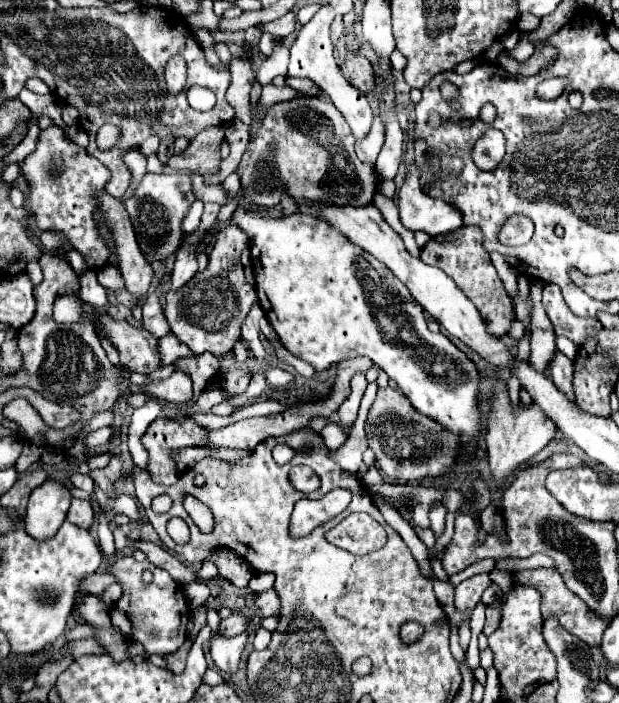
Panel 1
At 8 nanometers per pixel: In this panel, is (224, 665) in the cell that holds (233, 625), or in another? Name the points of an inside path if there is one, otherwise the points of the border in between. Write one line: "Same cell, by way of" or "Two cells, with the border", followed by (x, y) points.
Two cells, with the border (222, 619), (220, 625), (220, 633), (224, 634), (225, 636), (238, 636), (239, 634), (241, 634), (241, 632), (244, 632), (248, 628)

